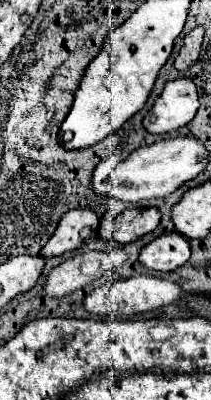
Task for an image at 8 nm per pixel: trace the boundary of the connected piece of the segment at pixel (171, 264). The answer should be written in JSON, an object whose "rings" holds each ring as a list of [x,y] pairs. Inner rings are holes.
{"rings":[[[178,231],[156,237],[140,251],[140,263],[154,271],[174,271],[188,259],[190,259],[188,237],[178,235]]]}

